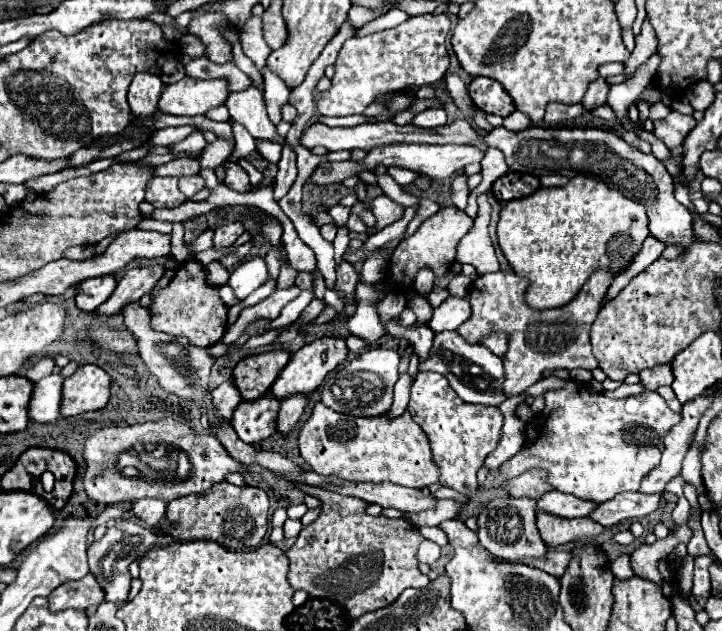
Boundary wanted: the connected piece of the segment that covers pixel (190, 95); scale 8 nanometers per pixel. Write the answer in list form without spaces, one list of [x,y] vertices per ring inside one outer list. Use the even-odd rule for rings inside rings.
[[[184,76],[180,82],[170,84],[162,90],[158,108],[174,116],[196,116],[222,106],[230,96],[230,82],[226,78],[198,80]]]

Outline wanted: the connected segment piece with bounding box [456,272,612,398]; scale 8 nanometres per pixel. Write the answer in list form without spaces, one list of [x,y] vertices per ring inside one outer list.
[[[596,272],[582,286],[578,296],[558,310],[530,310],[524,302],[528,282],[516,274],[482,274],[470,286],[472,316],[456,330],[468,344],[480,344],[486,336],[500,330],[508,336],[508,352],[504,356],[504,396],[512,398],[522,394],[528,386],[536,384],[548,368],[586,368],[598,366],[590,350],[590,324],[596,320],[600,302],[612,284],[608,272]]]

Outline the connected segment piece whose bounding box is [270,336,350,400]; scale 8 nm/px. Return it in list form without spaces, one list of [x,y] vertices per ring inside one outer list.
[[[322,336],[322,338],[318,338],[318,340],[310,342],[310,344],[306,344],[304,348],[300,348],[300,350],[290,358],[290,362],[286,364],[286,368],[280,372],[278,380],[272,384],[270,394],[282,400],[282,398],[290,396],[290,394],[296,394],[296,392],[300,392],[300,394],[310,394],[310,392],[314,392],[314,390],[322,384],[324,376],[326,376],[328,372],[332,372],[338,364],[342,364],[342,362],[346,360],[348,352],[350,352],[350,350],[348,350],[348,346],[346,346],[346,340],[340,338],[340,336]]]

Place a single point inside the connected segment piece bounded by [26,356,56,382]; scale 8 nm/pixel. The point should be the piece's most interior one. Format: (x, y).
(44, 366)

